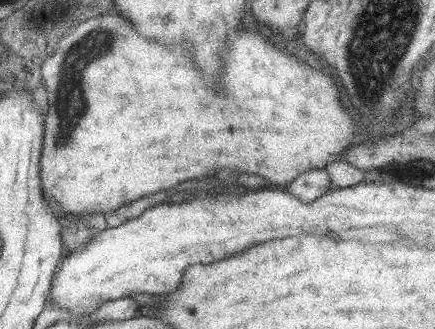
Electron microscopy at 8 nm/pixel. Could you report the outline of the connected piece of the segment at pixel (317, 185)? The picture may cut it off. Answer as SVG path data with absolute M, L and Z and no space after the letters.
M325 168L311 169L299 175L294 181L286 185L290 193L299 197L302 201L310 203L330 191L332 176Z

